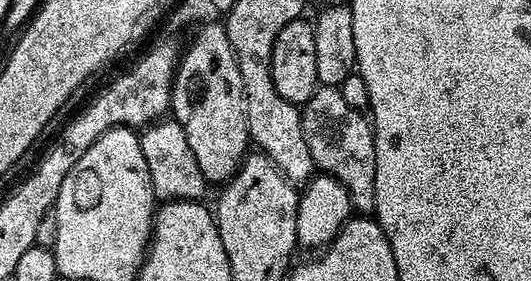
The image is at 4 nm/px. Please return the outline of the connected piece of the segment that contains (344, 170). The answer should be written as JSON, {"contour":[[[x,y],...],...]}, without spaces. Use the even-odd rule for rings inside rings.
{"contour":[[[323,86],[317,87],[316,93],[303,104],[300,117],[302,118],[302,134],[306,134],[306,146],[310,146],[310,158],[314,158],[317,169],[325,176],[338,178],[338,182],[342,182],[342,186],[346,186],[346,190],[352,199],[352,207],[357,213],[371,213],[375,209],[376,203],[374,202],[374,134],[372,133],[369,117],[361,109],[349,106],[346,98],[342,98],[339,88],[325,88]]]}

